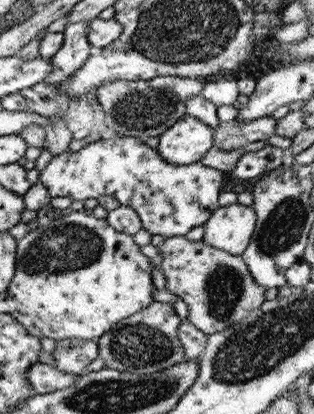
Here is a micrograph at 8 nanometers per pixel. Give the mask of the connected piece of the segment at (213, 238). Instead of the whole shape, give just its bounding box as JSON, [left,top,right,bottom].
[202,203,255,255]

